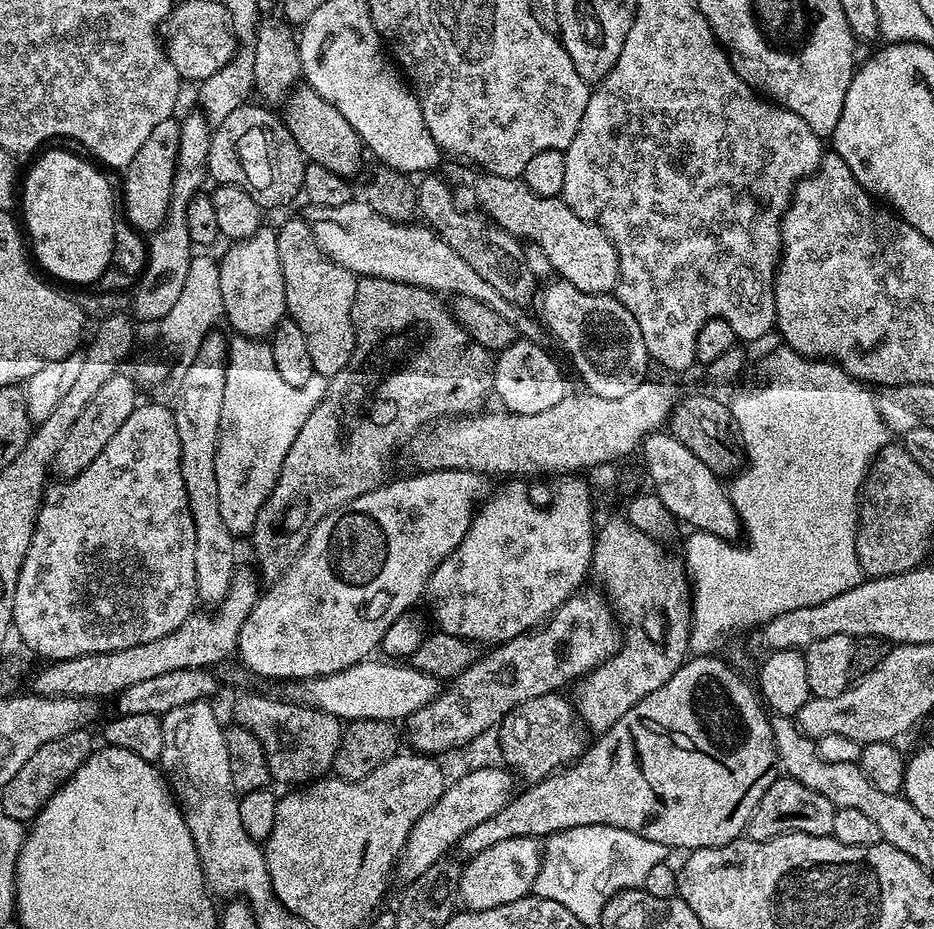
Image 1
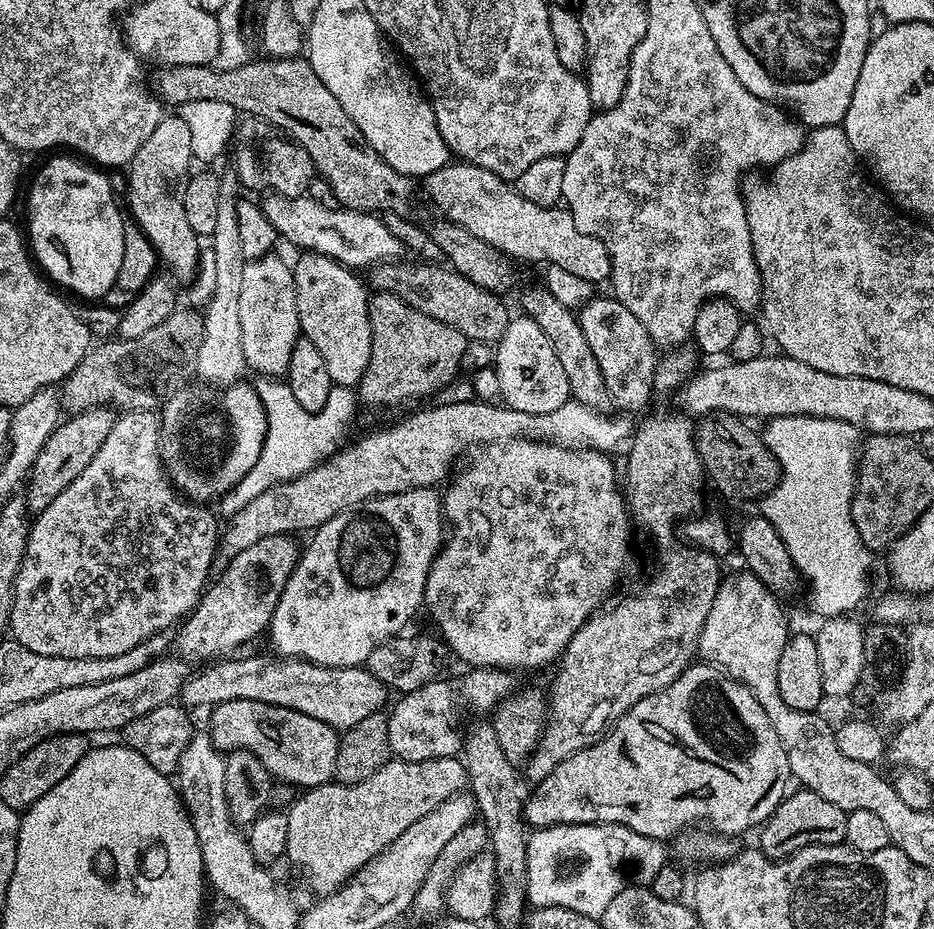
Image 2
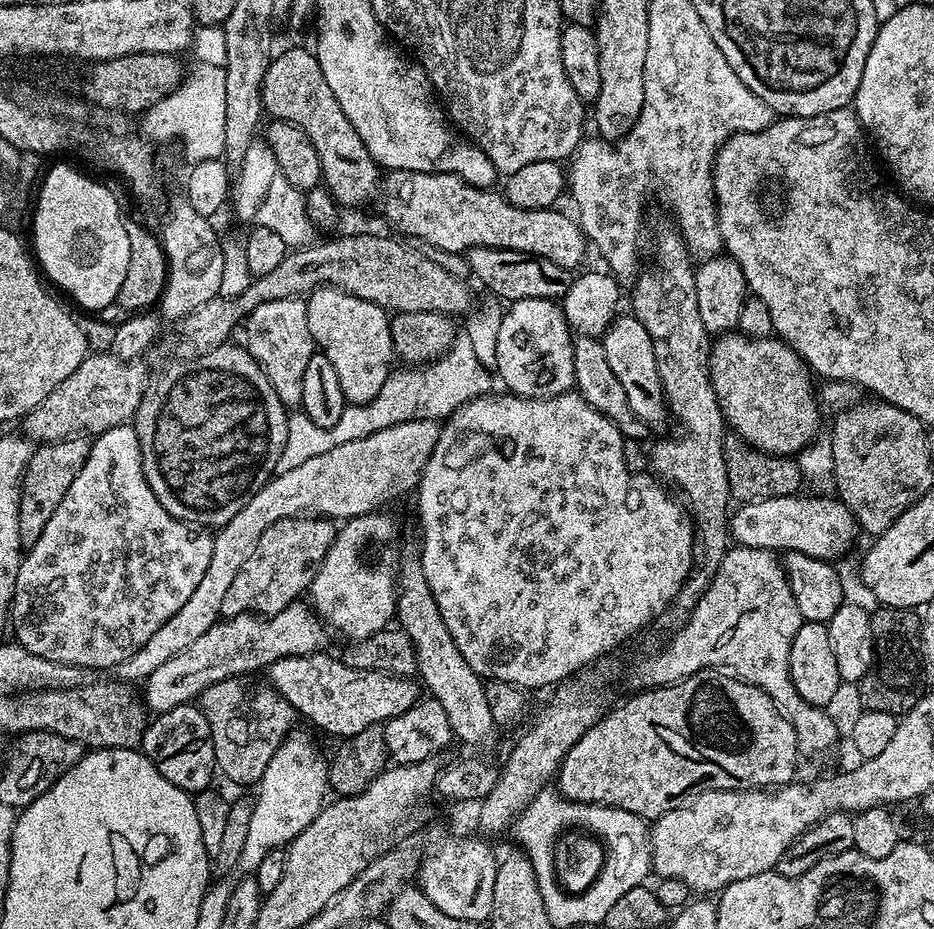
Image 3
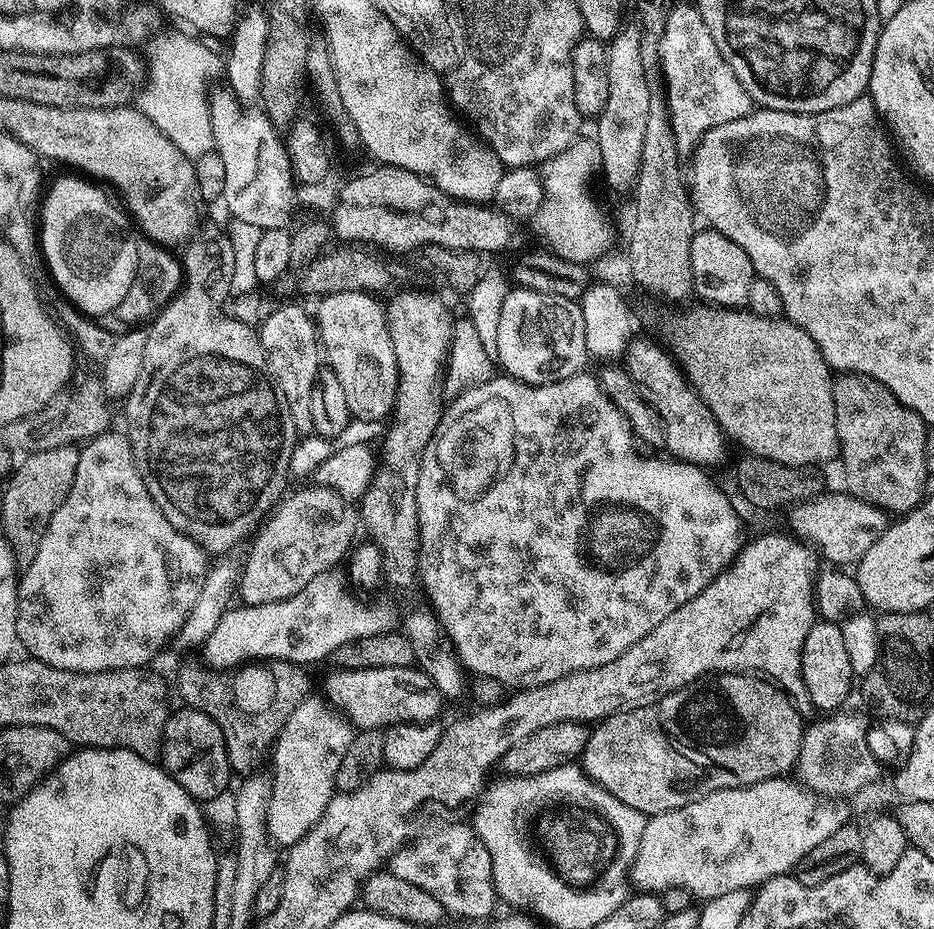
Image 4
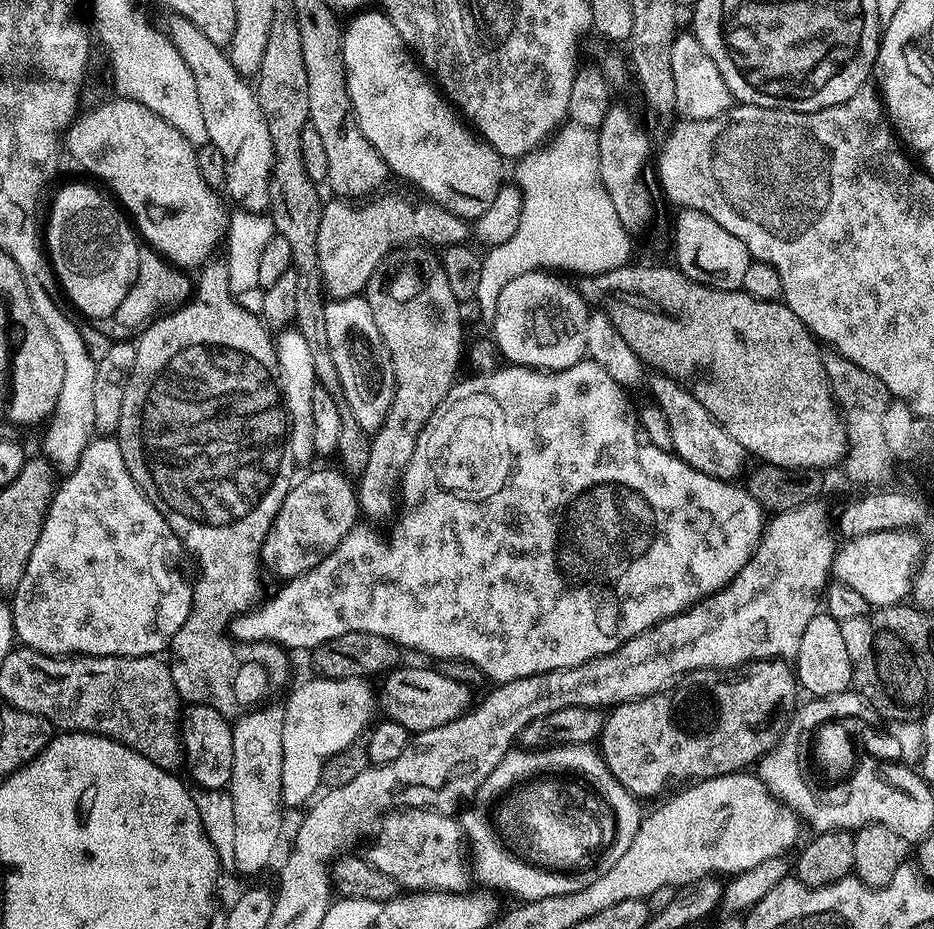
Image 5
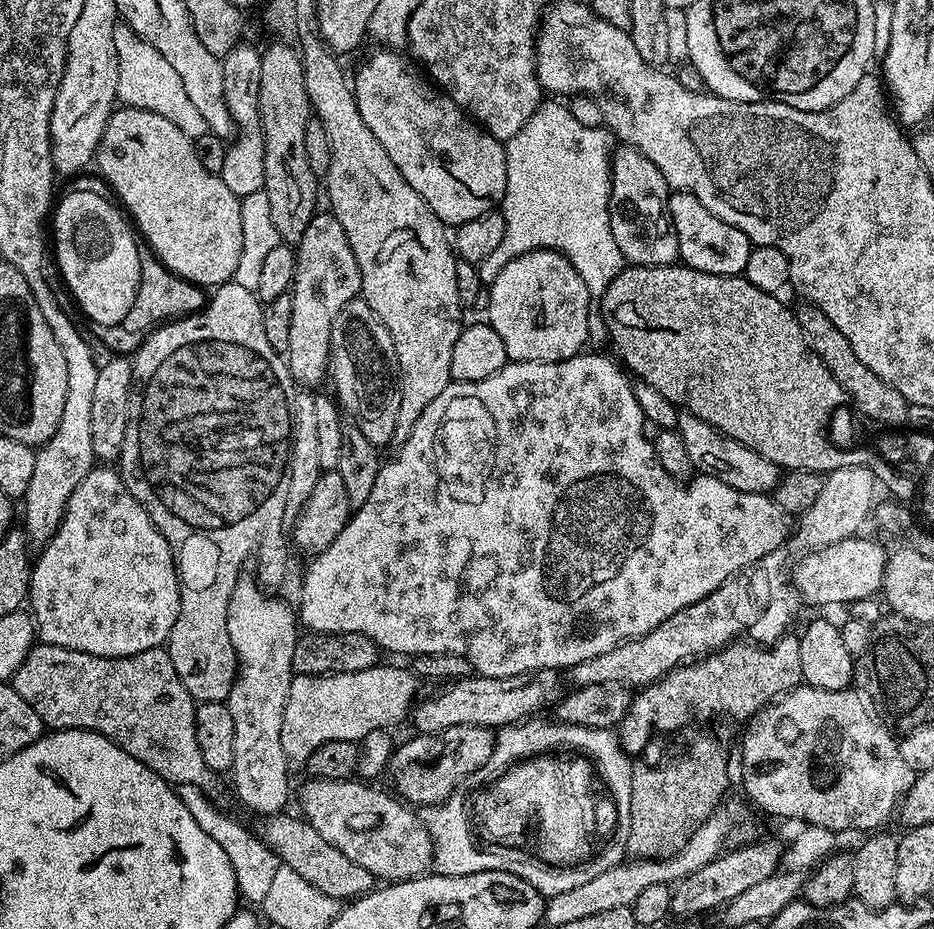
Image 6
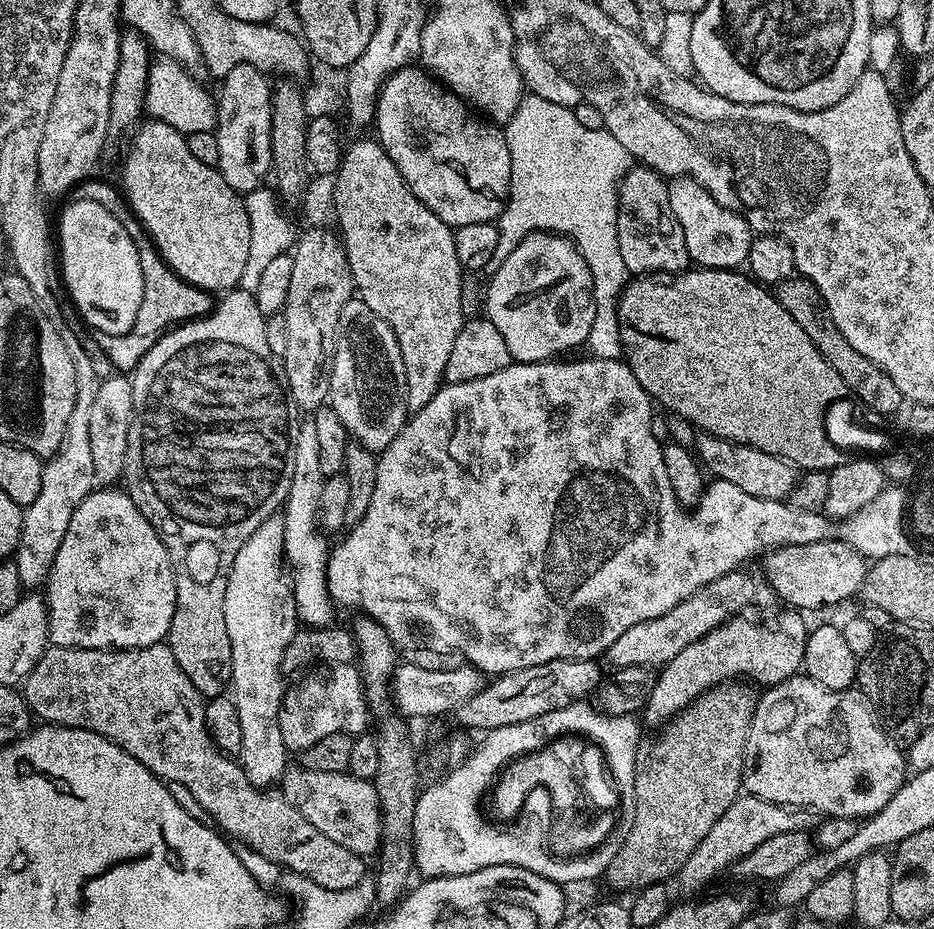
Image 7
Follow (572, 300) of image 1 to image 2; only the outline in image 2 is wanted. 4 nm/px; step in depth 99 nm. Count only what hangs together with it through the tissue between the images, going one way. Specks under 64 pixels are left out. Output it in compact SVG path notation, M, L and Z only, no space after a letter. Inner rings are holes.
M597 295L595 298L588 300L579 309L578 319L582 334L586 336L586 342L590 342L590 350L594 352L594 358L598 360L598 367L602 370L602 378L606 382L609 401L615 407L616 404L620 407L617 409L633 414L632 412L638 411L639 408L646 407L648 399L654 396L652 379L658 363L658 348L657 345L653 344L650 334L646 334L646 326L642 326L642 322L638 322L638 318L634 318L634 314L630 314L630 310L626 310L626 306L622 306L620 300L613 298L611 295L608 296L599 297Z

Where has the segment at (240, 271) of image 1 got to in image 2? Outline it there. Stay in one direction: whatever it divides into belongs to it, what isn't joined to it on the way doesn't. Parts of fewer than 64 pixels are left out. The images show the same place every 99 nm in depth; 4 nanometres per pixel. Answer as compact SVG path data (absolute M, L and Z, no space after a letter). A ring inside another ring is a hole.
M269 254L249 260L242 270L242 286L238 289L238 323L242 326L242 354L245 365L252 368L264 378L280 378L287 373L290 366L290 354L294 354L294 346L301 339L300 319L298 318L298 302L294 286L293 265L288 264L277 254Z

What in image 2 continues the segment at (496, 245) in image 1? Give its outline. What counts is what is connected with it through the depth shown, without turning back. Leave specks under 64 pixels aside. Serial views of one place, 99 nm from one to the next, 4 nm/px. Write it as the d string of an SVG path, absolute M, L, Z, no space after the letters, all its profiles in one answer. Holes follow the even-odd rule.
M545 286L526 289L520 296L520 304L524 307L521 308L523 315L538 322L538 326L542 326L542 330L545 331L546 338L550 338L554 346L554 354L558 354L558 363L566 374L566 382L570 382L571 399L599 412L608 412L610 401L606 382L602 378L602 370L598 367L598 360L590 350L590 342L586 342L586 336L582 334L577 313L558 302Z

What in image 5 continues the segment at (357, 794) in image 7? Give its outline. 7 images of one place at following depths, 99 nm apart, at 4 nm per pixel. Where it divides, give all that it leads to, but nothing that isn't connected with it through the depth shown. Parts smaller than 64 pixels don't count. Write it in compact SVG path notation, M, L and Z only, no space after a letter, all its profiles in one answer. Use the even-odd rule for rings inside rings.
M427 808L389 811L383 817L384 832L377 834L376 841L366 851L366 859L375 868L382 870L382 874L390 874L390 878L394 878L401 889L463 892L469 887L468 880L470 882L466 840L462 835L461 825L452 819L451 815Z

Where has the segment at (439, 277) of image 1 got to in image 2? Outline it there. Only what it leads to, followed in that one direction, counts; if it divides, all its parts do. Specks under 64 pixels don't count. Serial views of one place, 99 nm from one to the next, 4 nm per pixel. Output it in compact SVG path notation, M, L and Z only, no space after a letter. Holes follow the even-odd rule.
M268 194L265 197L265 200L262 200L262 207L266 218L274 226L277 237L281 241L289 240L294 247L300 248L296 250L317 252L353 270L361 270L360 268L368 270L377 264L396 262L403 257L400 255L405 255L406 249L400 244L398 238L394 238L394 234L390 234L387 223L379 215L370 212L350 212L341 210L339 207L327 208L326 205L312 200L307 194L290 197Z

